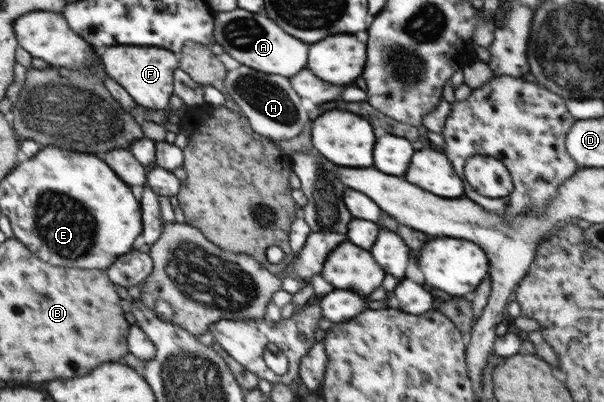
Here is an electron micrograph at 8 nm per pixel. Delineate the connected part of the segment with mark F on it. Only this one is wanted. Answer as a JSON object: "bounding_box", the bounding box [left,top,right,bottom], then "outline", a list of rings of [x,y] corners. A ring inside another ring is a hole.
{"bounding_box":[100,45,179,109],"outline":[[[113,45],[100,51],[105,73],[121,85],[137,105],[146,109],[169,108],[169,99],[173,97],[173,72],[179,66],[179,59],[173,51],[154,46]]]}

